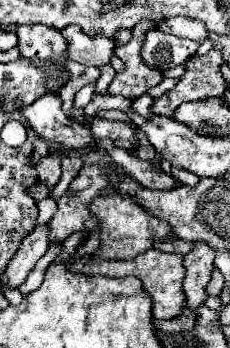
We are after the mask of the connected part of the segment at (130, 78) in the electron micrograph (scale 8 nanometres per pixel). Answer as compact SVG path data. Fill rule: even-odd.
M142 20L132 29L132 39L116 47L116 55L122 57L124 69L116 73L116 77L110 83L110 95L122 95L122 97L140 97L148 89L156 87L162 81L162 73L156 69L150 69L144 65L140 57L140 45L146 32L157 26L154 21Z

